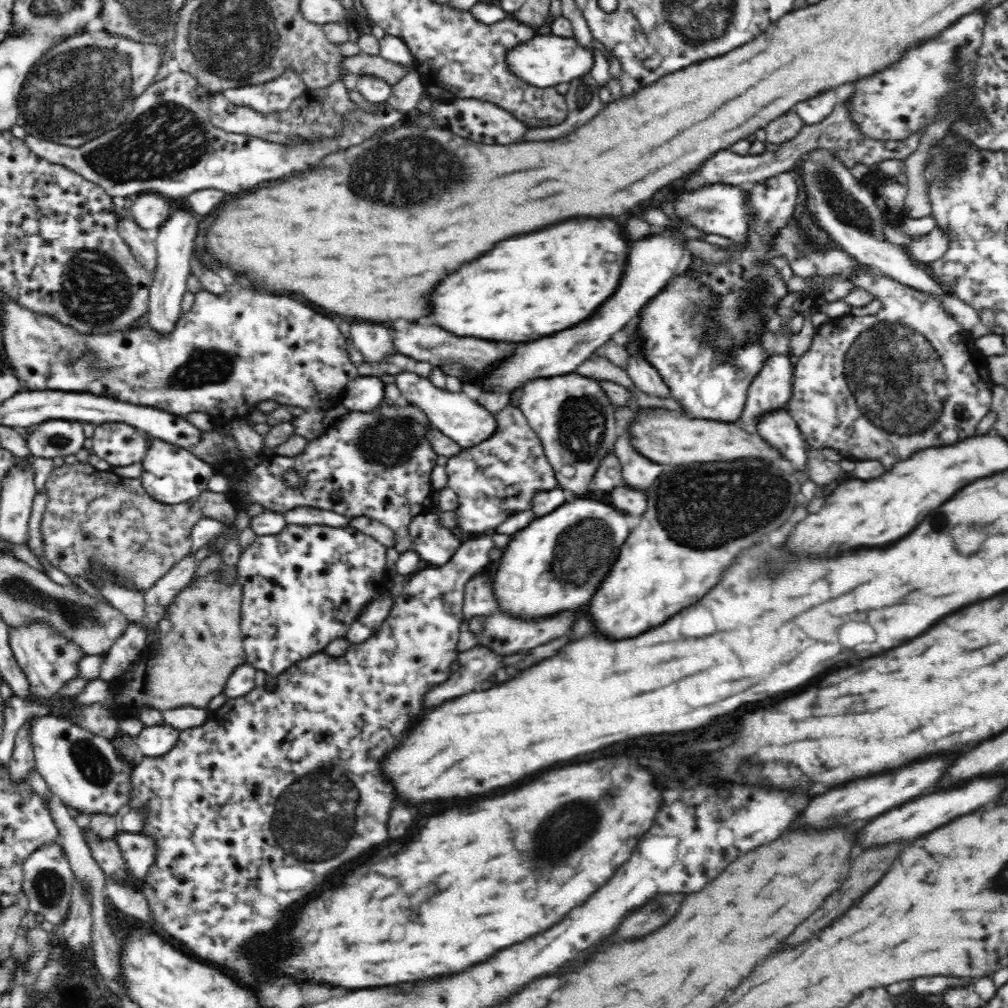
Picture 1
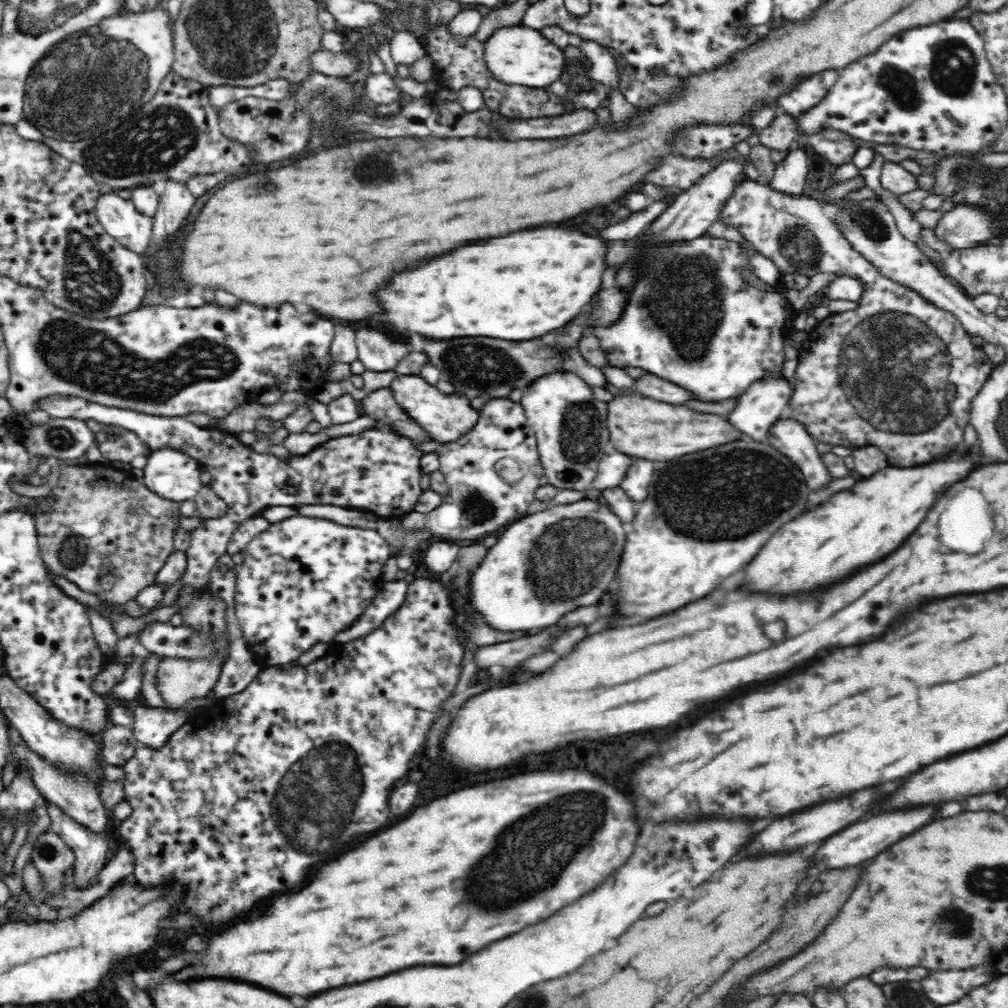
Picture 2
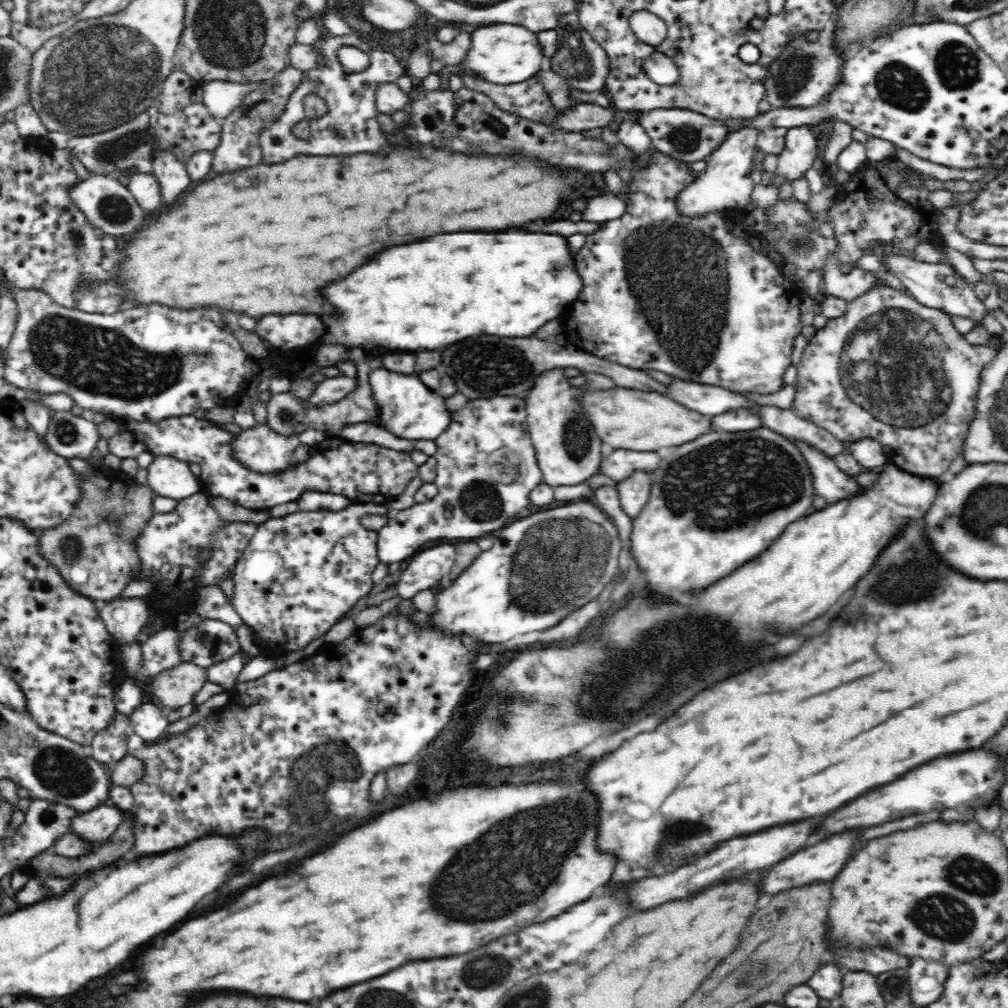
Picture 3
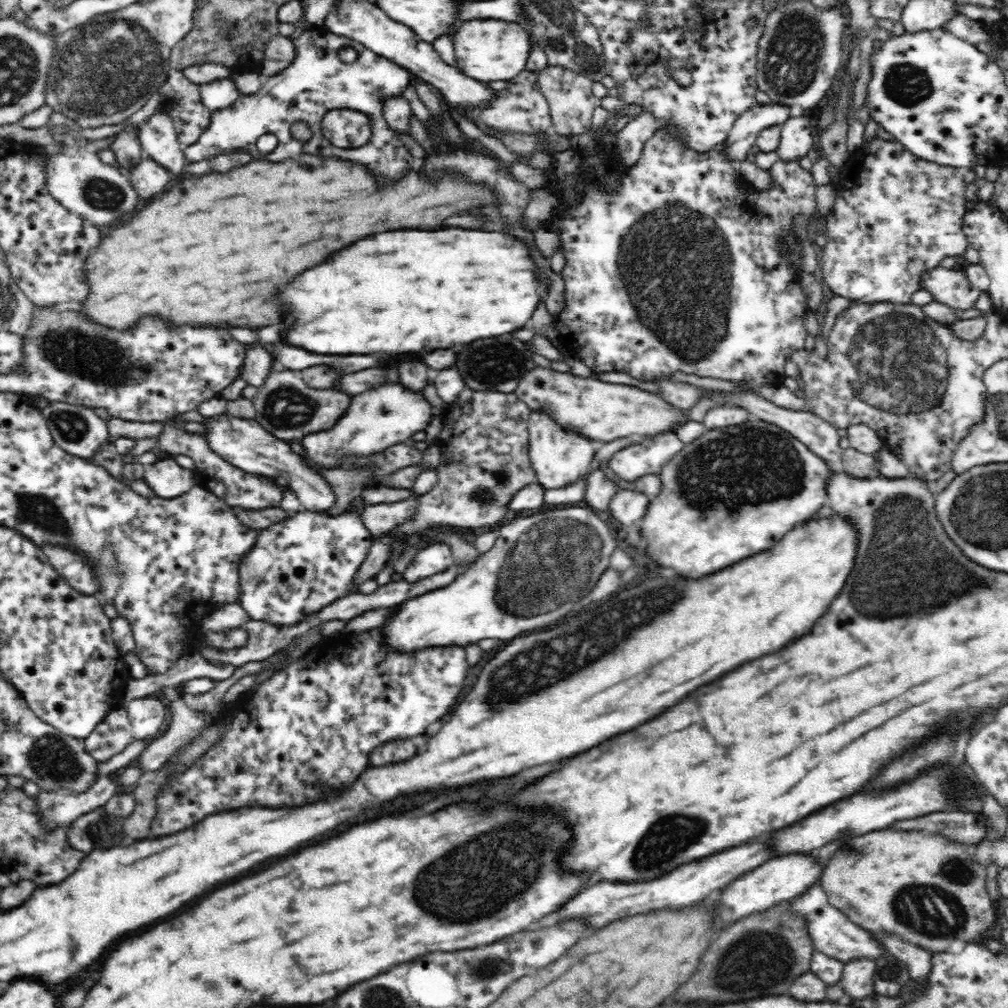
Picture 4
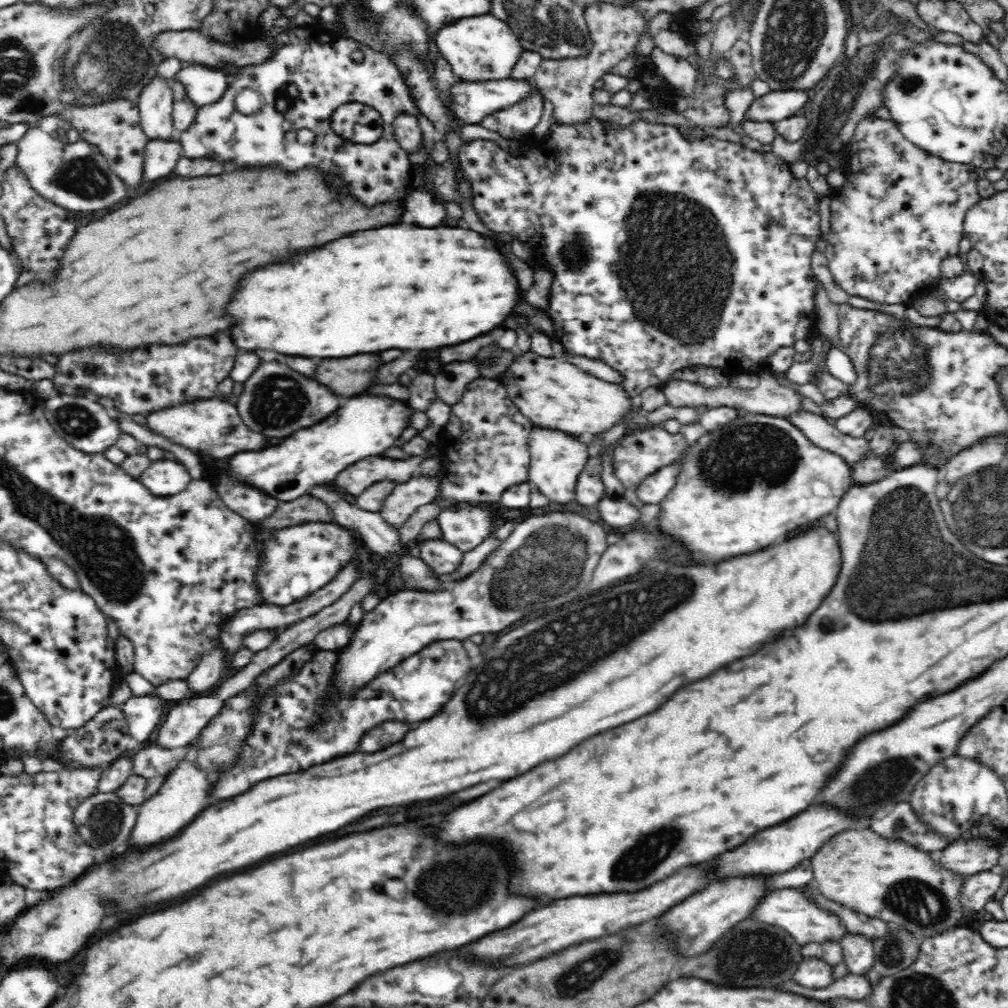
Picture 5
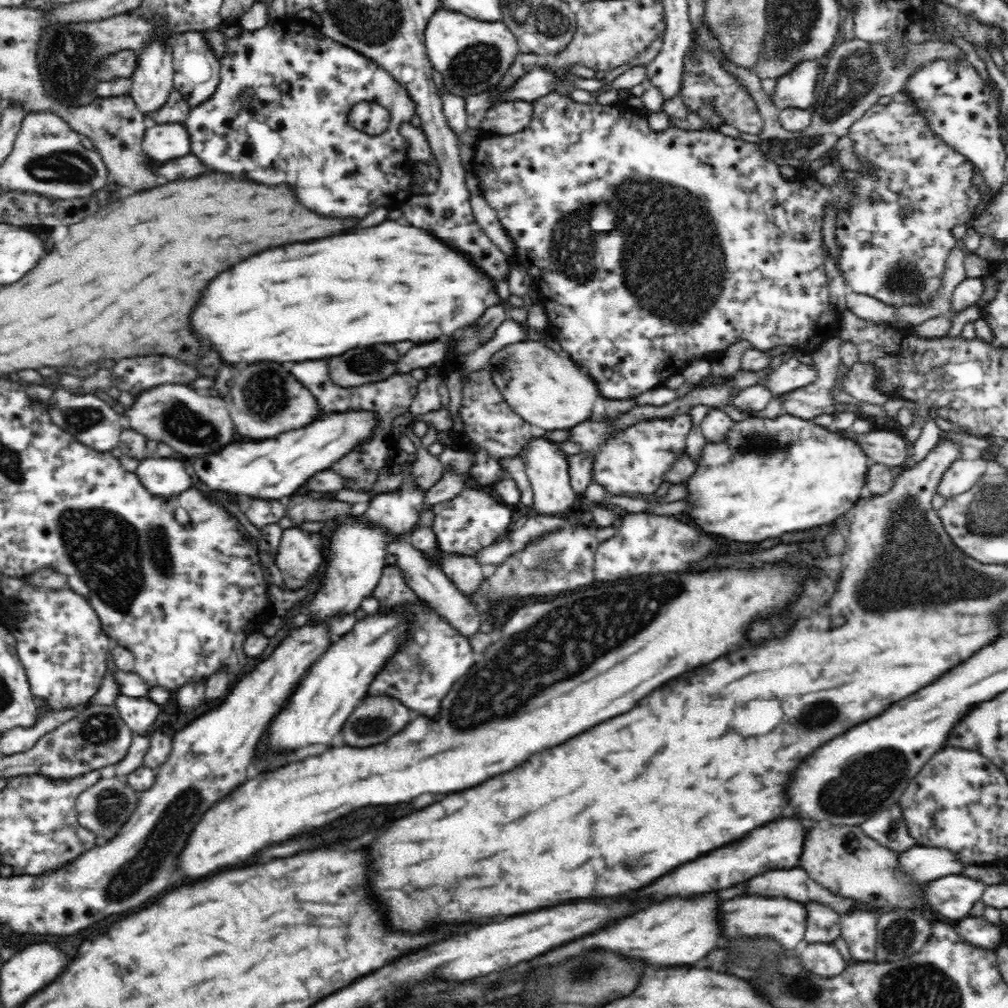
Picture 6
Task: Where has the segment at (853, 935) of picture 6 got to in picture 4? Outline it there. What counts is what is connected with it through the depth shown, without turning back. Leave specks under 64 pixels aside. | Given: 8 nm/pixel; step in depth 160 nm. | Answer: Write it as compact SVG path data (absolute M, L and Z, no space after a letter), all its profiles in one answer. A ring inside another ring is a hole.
M854 959L844 965L840 983L846 1000L856 1002L876 995L875 969L875 962L868 959Z

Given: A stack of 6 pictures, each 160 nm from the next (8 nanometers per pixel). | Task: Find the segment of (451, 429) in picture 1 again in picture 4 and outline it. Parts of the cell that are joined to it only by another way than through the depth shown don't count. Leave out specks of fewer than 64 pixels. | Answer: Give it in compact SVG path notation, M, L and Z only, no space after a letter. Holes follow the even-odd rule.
M386 380L370 387L364 394L352 396L347 411L330 430L302 437L302 446L306 448L308 456L306 462L312 466L318 464L336 468L347 457L380 453L391 446L404 443L416 432L425 431L436 413L421 391L408 390L400 381Z

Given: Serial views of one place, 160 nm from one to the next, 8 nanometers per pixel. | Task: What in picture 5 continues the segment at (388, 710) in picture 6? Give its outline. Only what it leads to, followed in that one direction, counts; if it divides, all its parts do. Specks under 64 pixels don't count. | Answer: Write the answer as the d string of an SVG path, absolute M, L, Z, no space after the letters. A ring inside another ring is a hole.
M384 721L364 734L360 741L359 751L374 753L376 750L384 750L384 748L400 742L407 730L416 726L416 723L404 723L404 721Z

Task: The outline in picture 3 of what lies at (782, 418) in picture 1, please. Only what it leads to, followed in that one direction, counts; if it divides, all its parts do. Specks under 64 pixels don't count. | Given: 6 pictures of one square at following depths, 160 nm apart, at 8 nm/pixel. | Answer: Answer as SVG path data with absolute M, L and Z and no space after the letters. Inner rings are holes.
M790 438L788 441L792 441L802 456L808 462L812 462L812 474L816 474L816 494L822 494L829 503L838 502L862 490L852 478L848 478L840 467L836 466L832 457L807 442L795 438Z

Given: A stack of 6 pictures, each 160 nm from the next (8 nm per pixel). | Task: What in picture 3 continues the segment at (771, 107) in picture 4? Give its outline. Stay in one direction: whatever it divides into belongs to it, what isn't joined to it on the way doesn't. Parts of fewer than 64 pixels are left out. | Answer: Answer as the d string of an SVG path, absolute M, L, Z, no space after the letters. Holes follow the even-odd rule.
M753 128L737 130L706 158L706 168L690 186L679 194L676 209L688 217L703 217L704 214L717 213L722 209L730 210L735 206L746 206L751 202L754 180L750 177L754 147L757 146L759 132Z

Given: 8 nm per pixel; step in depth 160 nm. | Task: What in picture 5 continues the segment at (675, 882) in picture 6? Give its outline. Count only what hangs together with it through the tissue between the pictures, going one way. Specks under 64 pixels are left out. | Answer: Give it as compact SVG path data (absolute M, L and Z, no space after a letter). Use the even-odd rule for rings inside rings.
M810 806L808 810L790 818L788 822L758 832L744 846L718 856L716 864L714 864L718 868L716 878L721 880L728 876L776 874L792 870L804 858L811 858L813 854L816 854L824 842L829 841L834 835L847 831L861 819L861 817L852 818L854 822L848 822L848 818L840 818L840 814L836 814L836 810L828 810L828 806Z

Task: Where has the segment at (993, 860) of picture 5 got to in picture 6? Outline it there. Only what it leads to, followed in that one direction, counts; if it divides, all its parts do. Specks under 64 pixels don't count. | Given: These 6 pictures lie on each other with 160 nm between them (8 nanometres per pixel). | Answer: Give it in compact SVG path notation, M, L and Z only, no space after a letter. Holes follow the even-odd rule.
M920 845L900 853L899 863L901 869L915 882L933 881L948 875L960 875L966 867L971 865L971 862L959 860L948 849Z

